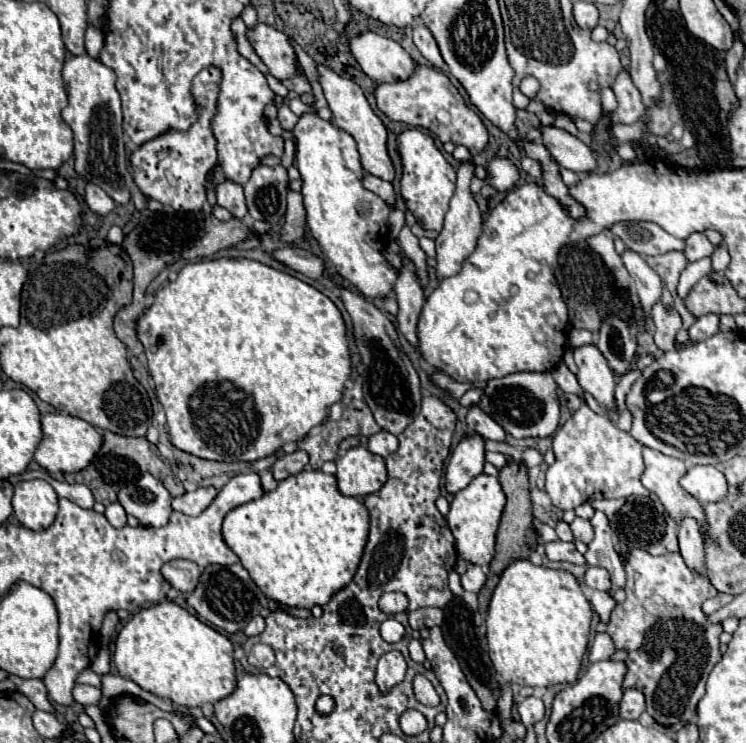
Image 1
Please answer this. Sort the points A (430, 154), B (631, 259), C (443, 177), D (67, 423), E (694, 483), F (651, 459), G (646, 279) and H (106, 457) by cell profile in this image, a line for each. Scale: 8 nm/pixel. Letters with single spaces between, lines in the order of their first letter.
A C
B G
D
E
F
H

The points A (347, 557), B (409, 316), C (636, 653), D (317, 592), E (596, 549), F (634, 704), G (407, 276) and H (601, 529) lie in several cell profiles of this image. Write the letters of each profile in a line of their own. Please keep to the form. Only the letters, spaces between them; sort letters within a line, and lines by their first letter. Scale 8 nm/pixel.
A D
B G
C
E H
F

